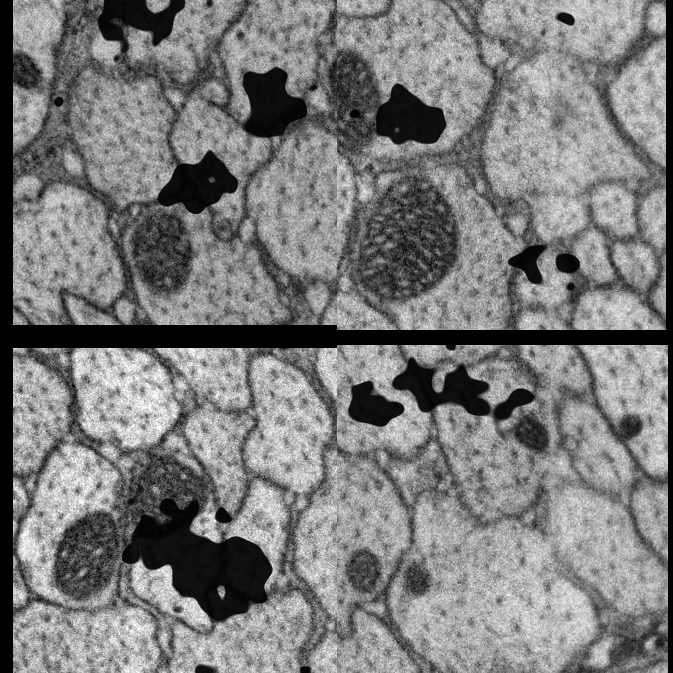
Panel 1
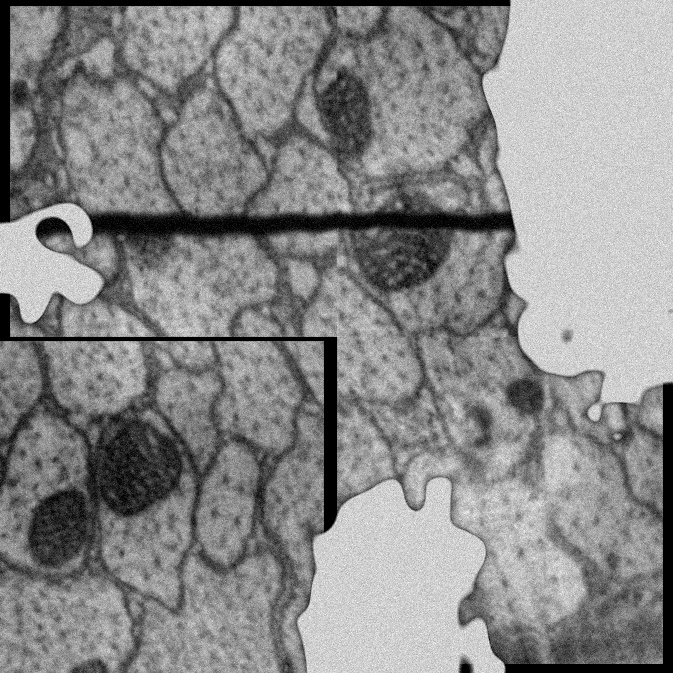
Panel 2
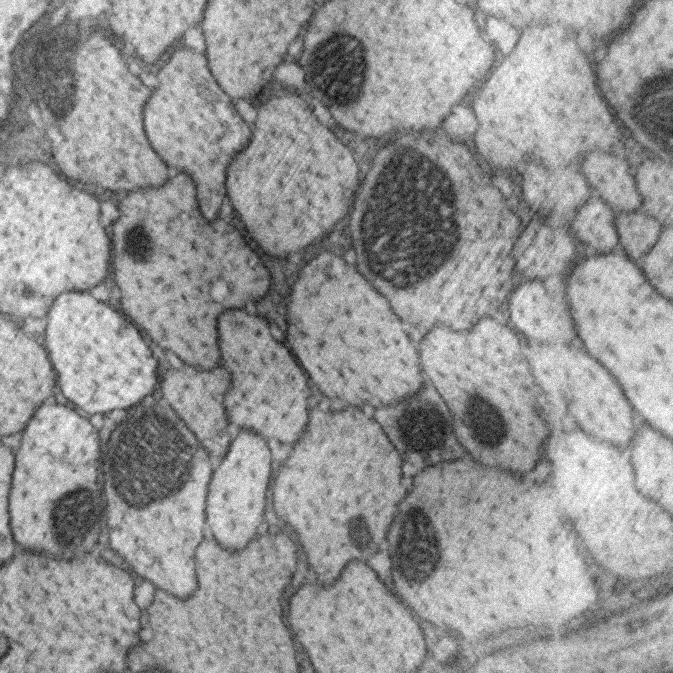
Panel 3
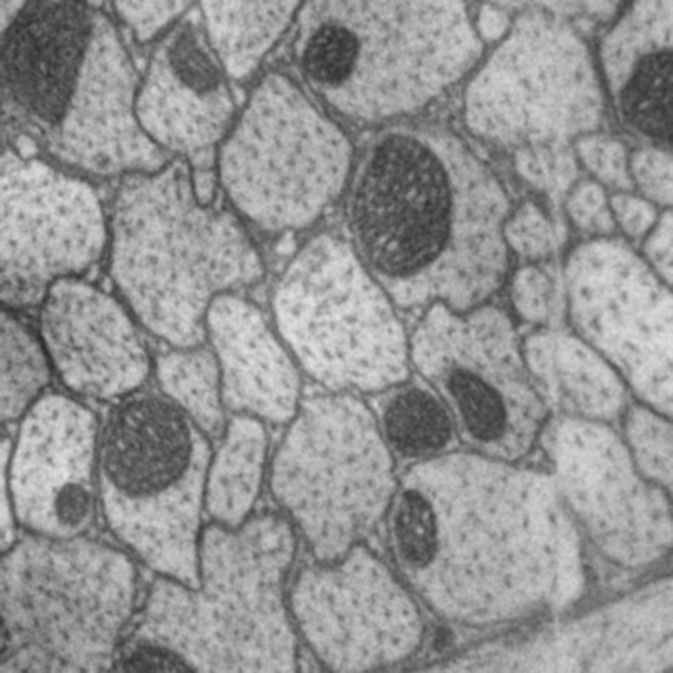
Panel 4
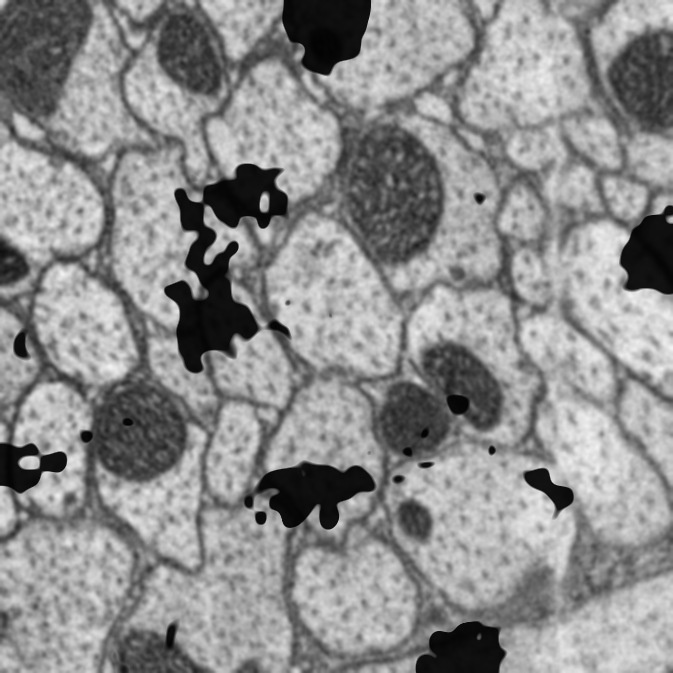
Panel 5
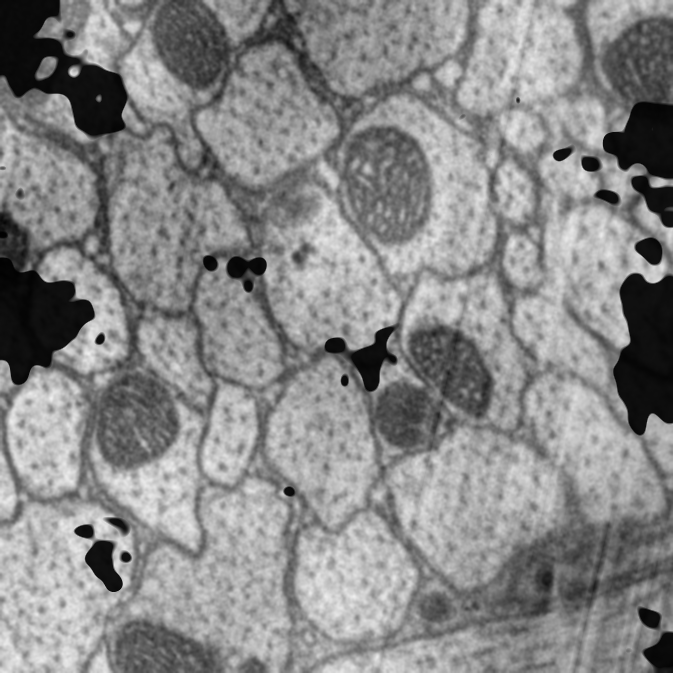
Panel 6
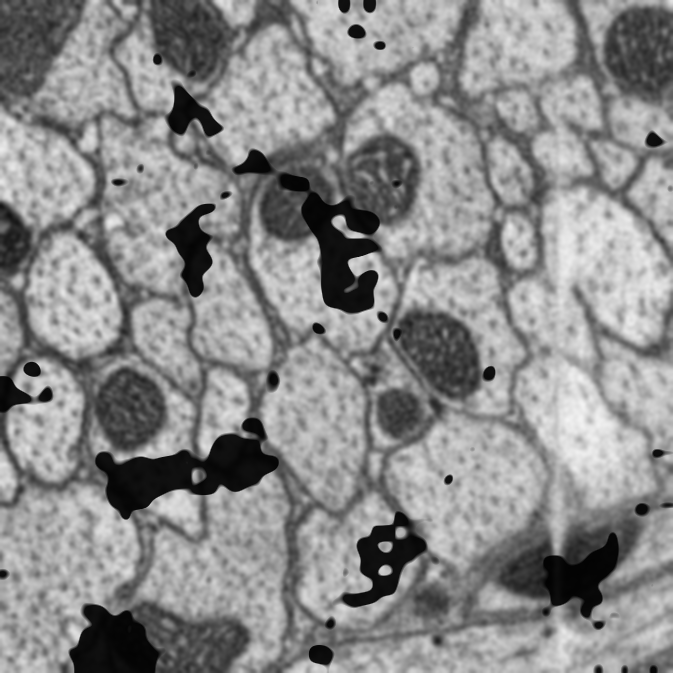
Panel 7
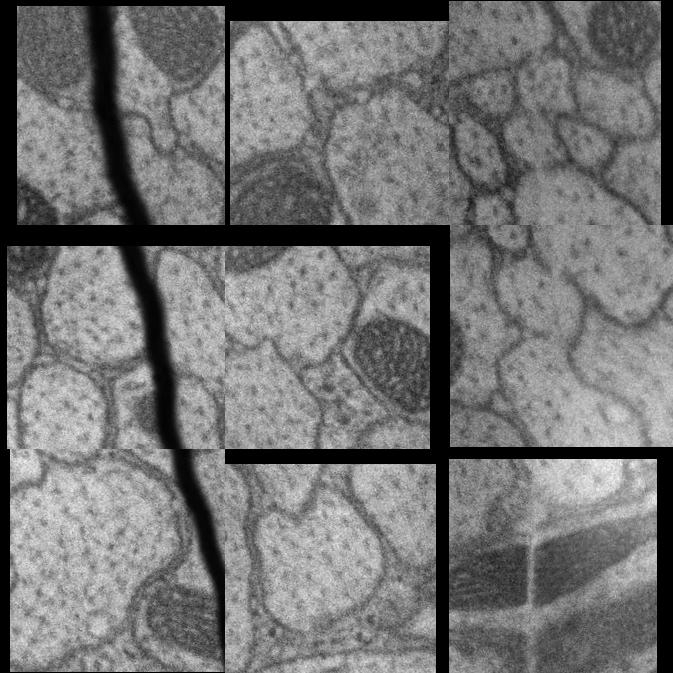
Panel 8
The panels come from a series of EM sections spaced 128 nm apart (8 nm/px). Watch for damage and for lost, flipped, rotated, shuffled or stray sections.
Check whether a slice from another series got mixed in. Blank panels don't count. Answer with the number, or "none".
none

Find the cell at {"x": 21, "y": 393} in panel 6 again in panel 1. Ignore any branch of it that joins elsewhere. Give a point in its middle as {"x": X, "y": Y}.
{"x": 70, "y": 546}

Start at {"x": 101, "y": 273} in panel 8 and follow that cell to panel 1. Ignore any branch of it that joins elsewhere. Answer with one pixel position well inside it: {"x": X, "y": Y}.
{"x": 124, "y": 396}

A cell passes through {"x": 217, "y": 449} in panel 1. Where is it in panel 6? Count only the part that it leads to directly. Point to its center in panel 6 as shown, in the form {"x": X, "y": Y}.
{"x": 168, "y": 344}

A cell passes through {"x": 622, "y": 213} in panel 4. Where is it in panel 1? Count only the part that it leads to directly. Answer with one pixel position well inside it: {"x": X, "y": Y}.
{"x": 637, "y": 263}

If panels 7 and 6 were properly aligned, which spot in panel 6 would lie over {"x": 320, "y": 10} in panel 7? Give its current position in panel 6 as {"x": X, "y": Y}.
{"x": 320, "y": 10}

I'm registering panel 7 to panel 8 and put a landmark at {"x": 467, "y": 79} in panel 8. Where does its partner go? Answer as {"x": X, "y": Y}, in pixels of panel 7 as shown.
{"x": 489, "y": 76}

